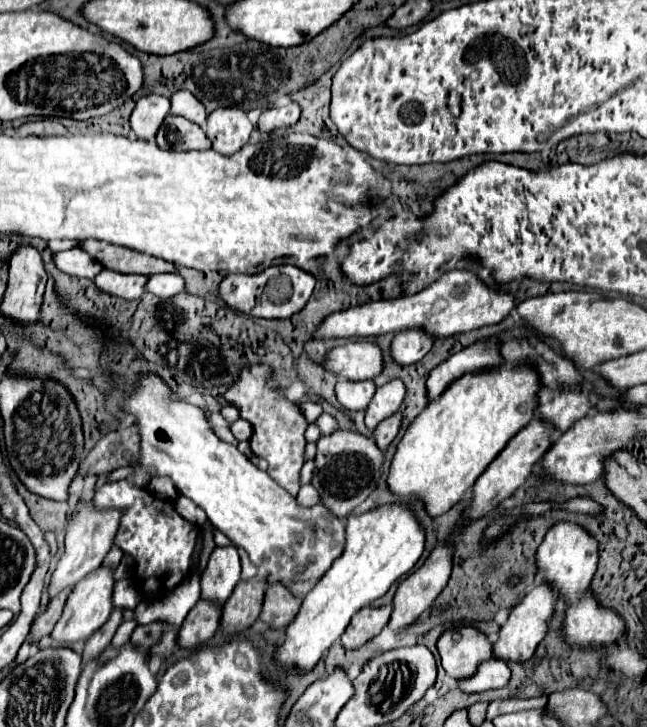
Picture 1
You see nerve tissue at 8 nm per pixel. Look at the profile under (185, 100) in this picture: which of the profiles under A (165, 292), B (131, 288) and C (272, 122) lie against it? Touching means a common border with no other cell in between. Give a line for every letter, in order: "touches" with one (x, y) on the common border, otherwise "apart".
A: apart
B: apart
C: apart

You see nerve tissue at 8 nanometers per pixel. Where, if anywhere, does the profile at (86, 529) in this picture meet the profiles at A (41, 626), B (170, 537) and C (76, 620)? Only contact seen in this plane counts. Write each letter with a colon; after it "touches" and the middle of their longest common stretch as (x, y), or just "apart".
A: touches (61, 590)
B: touches (111, 508)
C: touches (86, 574)

